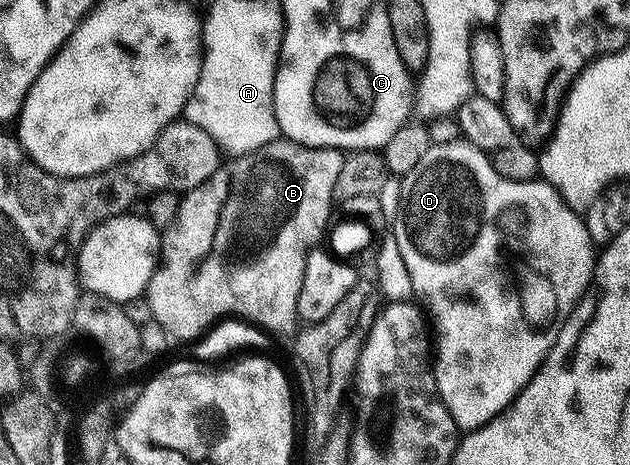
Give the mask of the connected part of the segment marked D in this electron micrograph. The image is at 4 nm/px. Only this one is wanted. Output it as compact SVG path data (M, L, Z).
M464 138L431 144L425 150L425 154L421 155L420 161L403 174L398 182L400 182L399 205L395 208L395 218L393 214L393 224L395 220L393 233L404 259L405 270L409 272L409 278L412 279L412 293L423 299L422 307L433 325L435 385L439 397L443 399L443 404L460 430L480 428L488 424L499 412L504 412L514 402L518 392L530 382L533 374L542 366L543 359L557 342L563 323L567 321L575 305L594 281L597 248L591 242L586 219L560 198L559 191L552 184L539 178L525 182L509 182L509 178L501 178L501 174L493 170L490 155Z

